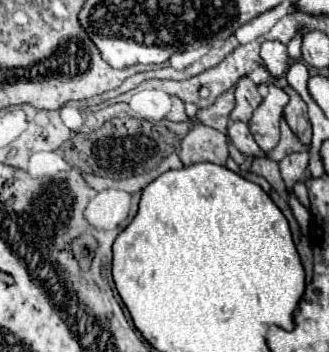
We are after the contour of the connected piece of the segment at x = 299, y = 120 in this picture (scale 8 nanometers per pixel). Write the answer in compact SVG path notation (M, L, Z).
M290 85L284 87L284 91L290 95L288 105L284 107L284 117L290 125L290 129L300 137L300 141L308 145L310 139L312 139L312 125L310 125L310 119L308 119L308 105L302 101L302 97Z

